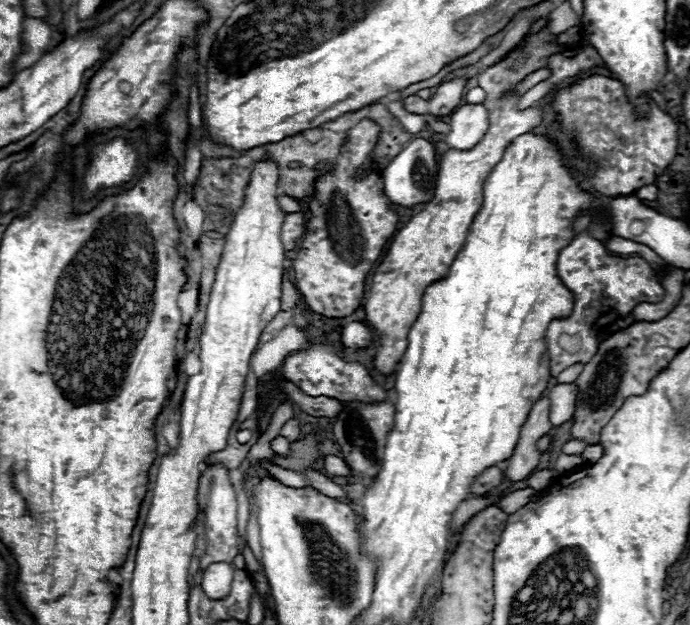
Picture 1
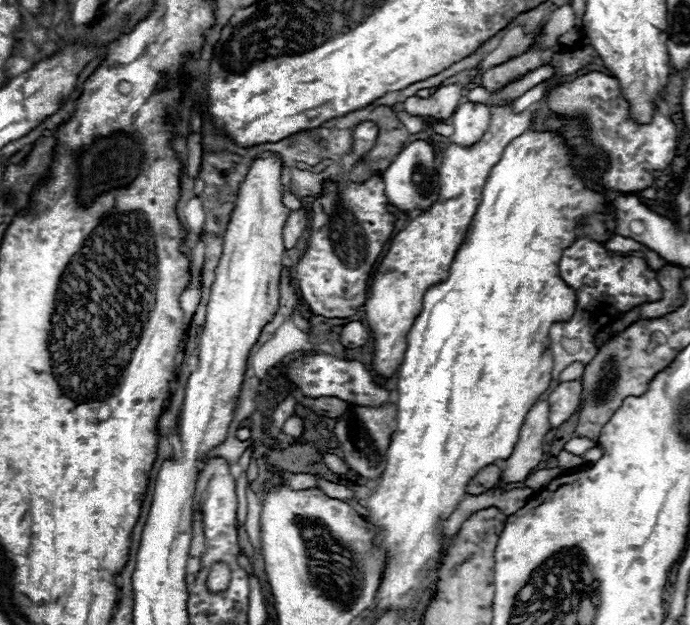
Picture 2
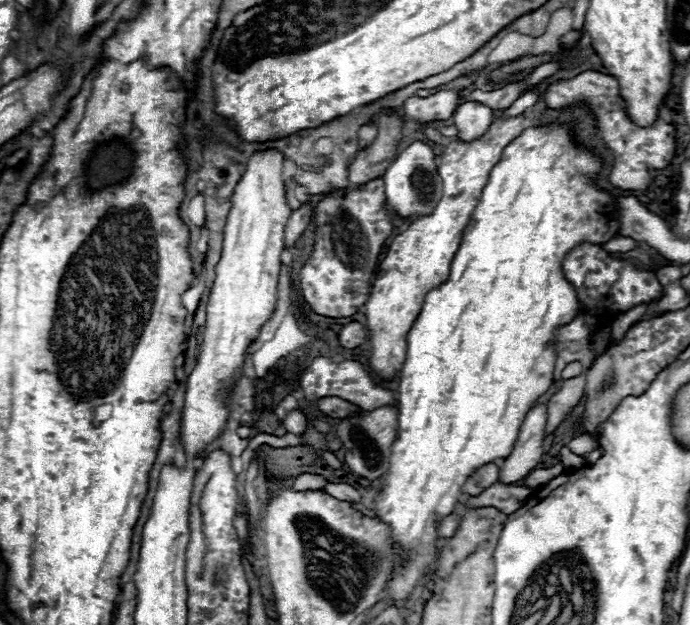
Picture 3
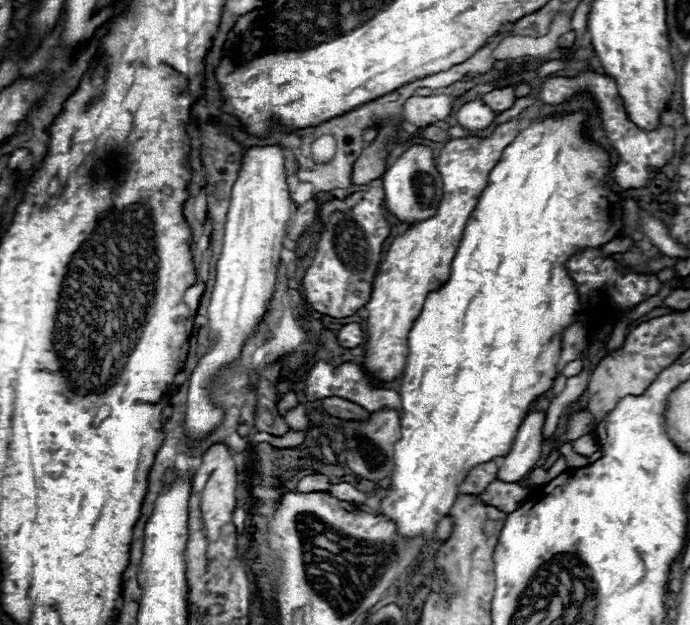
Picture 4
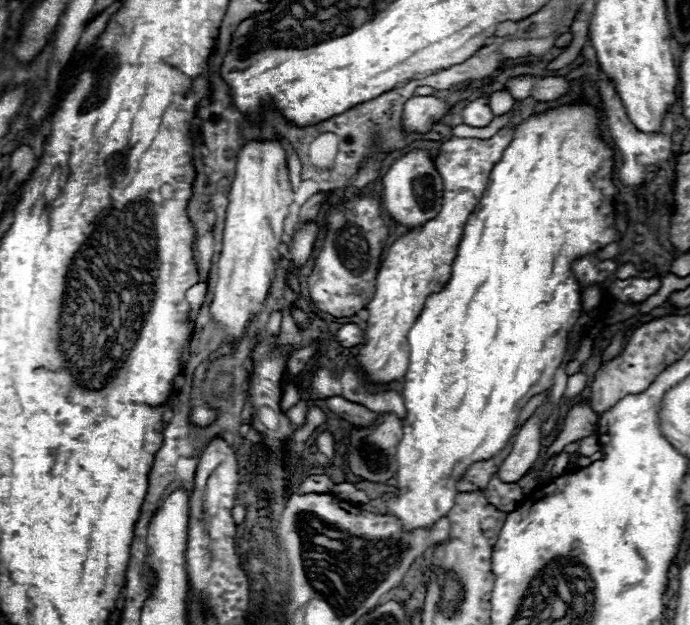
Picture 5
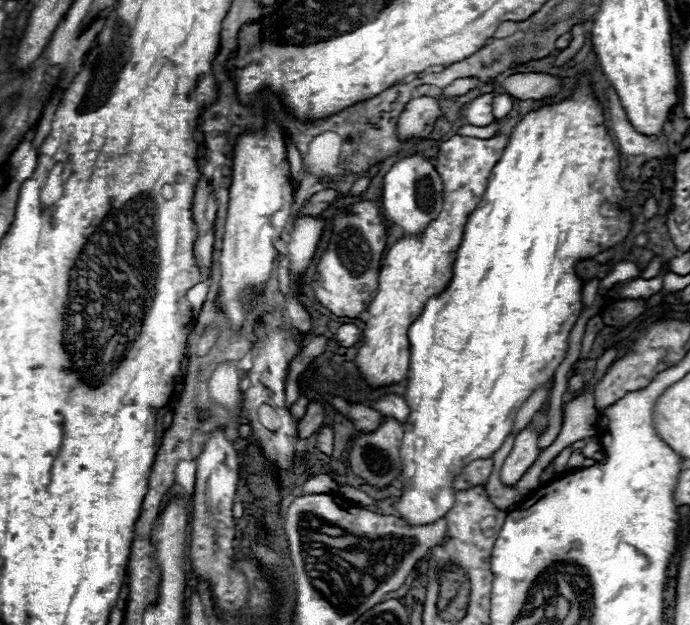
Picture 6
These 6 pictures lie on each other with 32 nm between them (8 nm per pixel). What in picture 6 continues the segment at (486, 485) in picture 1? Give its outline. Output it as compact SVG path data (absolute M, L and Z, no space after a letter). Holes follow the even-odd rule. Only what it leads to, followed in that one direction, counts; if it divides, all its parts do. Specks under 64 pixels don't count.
M492 458L474 460L474 462L470 462L470 466L466 466L466 468L462 470L462 474L454 480L454 488L456 488L456 490L468 490L468 488L474 488L474 486L486 486L492 470L494 470Z

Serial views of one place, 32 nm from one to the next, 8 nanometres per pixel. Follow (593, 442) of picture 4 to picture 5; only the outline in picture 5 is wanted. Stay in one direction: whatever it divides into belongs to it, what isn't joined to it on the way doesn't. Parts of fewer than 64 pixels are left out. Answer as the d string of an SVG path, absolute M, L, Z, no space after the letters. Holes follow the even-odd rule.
M586 436L586 438L580 438L578 440L578 454L592 456L598 450L600 450L600 442L598 442L596 436Z

